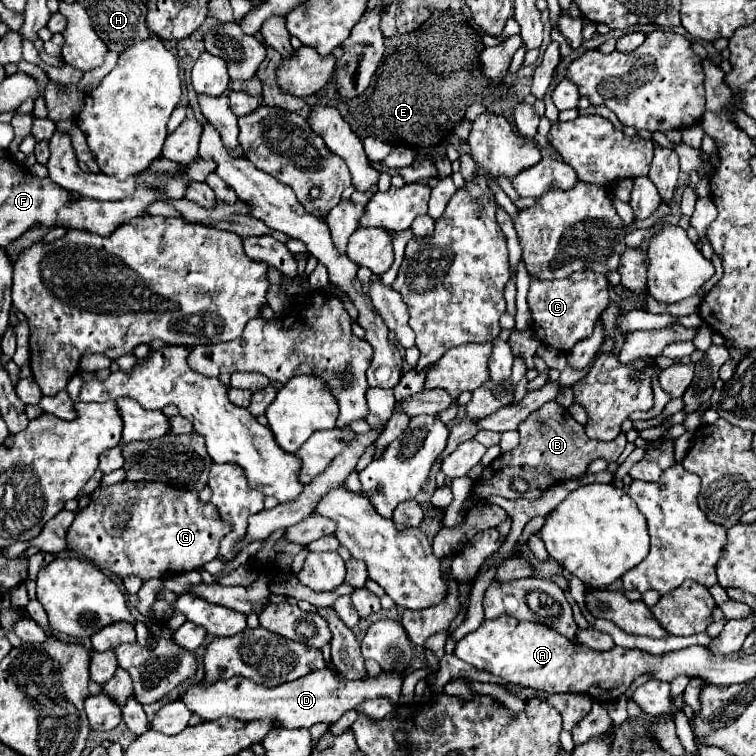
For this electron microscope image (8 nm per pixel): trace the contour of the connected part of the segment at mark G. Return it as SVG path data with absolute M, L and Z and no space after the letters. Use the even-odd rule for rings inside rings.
M117 482L111 486L99 486L91 494L91 502L77 510L71 528L67 530L67 550L87 558L97 568L107 570L119 578L139 576L141 580L167 578L173 574L189 572L219 556L221 538L231 530L229 522L217 514L211 502L201 502L193 490L179 490L163 482Z

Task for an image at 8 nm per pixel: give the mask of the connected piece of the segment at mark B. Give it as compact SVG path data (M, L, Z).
M547 402L545 406L541 406L541 410L529 414L529 418L525 418L525 422L519 424L517 432L521 436L519 446L513 448L511 452L501 454L485 468L483 476L473 484L473 500L479 502L489 494L513 498L513 488L511 488L513 478L525 478L525 482L529 482L529 490L521 494L523 498L539 498L551 484L585 474L587 466L597 458L605 458L609 464L617 462L617 458L627 446L625 432L621 432L611 442L597 442L587 438L583 426L575 422L571 414L565 408L561 408L557 402Z

